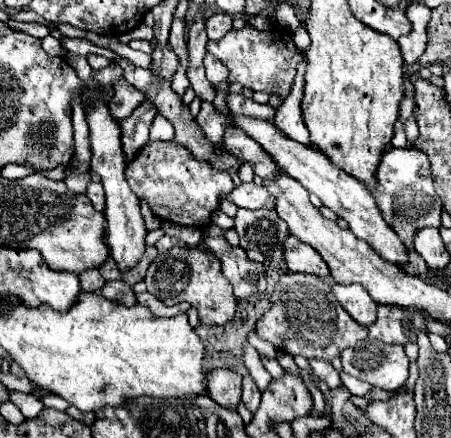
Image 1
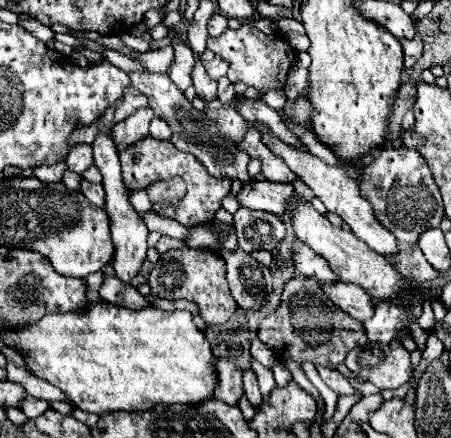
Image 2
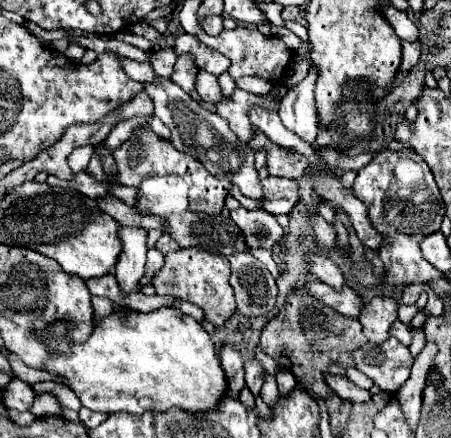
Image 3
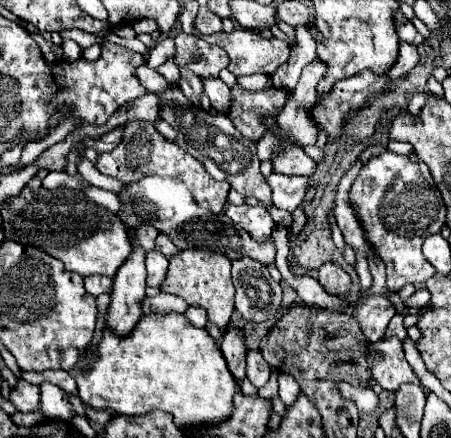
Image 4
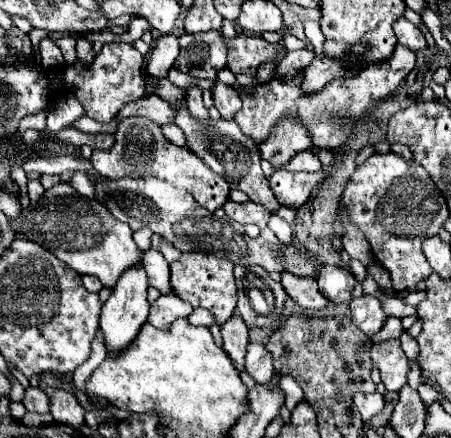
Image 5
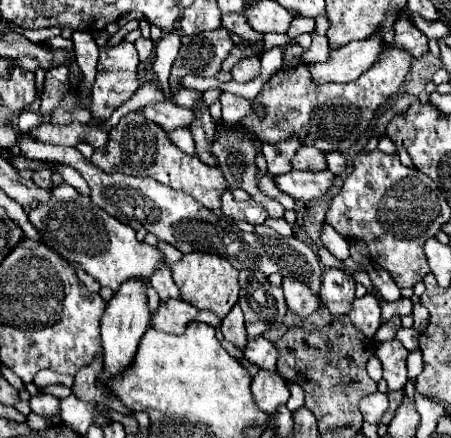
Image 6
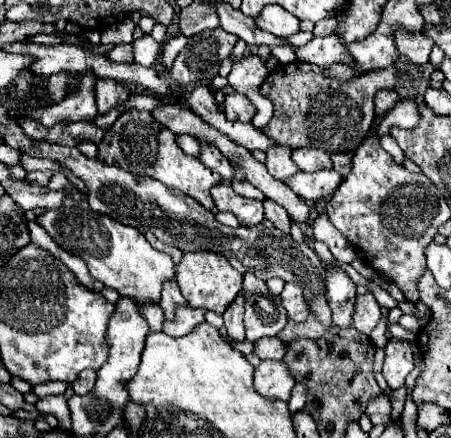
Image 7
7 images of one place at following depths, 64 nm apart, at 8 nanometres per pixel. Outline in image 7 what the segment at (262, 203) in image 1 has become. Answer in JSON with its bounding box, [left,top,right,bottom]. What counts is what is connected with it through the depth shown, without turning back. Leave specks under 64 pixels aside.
[282,170,342,202]

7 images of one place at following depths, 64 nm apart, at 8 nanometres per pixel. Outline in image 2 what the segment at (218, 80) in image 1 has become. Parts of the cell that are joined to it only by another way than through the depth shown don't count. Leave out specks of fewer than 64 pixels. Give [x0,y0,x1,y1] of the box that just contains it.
[202,50,228,80]

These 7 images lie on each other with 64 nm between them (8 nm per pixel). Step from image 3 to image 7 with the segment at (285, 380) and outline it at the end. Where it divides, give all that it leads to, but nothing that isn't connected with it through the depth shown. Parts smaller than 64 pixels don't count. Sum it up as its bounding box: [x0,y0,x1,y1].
[288,384,308,414]

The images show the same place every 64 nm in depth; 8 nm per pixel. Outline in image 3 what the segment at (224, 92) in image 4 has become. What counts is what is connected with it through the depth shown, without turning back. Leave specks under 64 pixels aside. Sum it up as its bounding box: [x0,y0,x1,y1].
[196,70,222,104]

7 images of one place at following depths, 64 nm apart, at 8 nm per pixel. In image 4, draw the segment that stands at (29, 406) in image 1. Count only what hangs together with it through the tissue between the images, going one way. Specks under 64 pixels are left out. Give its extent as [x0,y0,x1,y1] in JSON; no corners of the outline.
[40,382,76,422]

